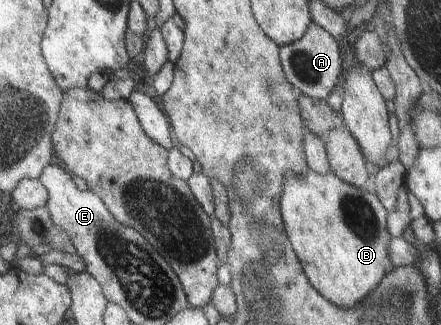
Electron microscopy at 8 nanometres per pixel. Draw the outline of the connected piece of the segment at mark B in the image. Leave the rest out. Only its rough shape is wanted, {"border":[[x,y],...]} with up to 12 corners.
{"border":[[289,172],[311,282],[353,308],[390,265],[386,209],[336,172]]}

